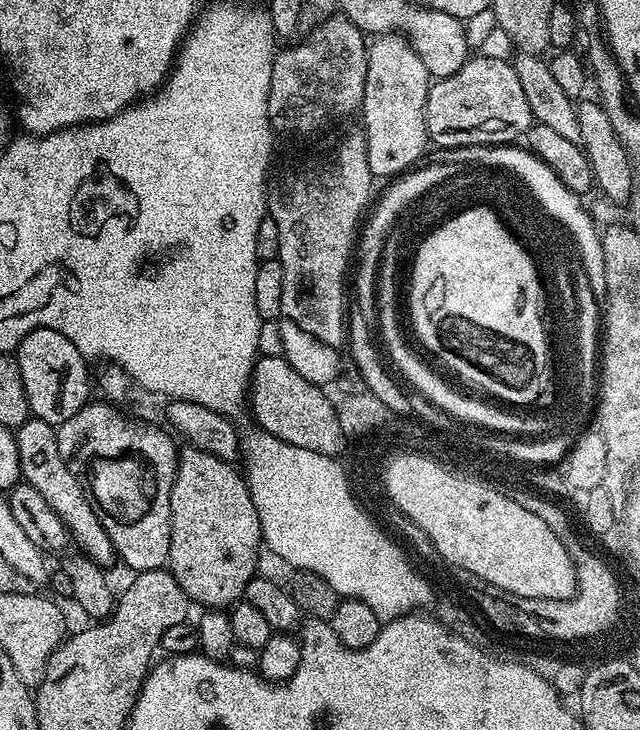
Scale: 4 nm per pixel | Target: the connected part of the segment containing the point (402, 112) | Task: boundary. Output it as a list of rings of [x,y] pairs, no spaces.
[[[380,34],[373,40],[376,41],[368,44],[362,135],[373,177],[396,178],[407,173],[415,165],[412,163],[423,154],[424,147],[429,147],[424,107],[434,80],[428,75],[422,58],[418,58],[416,51],[403,36]]]

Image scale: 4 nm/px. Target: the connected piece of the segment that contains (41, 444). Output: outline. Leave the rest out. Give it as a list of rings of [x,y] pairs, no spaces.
[[[30,418],[21,428],[15,429],[16,445],[18,446],[18,458],[20,459],[20,475],[23,483],[34,486],[46,502],[62,518],[62,522],[68,527],[71,539],[77,540],[80,549],[87,559],[93,560],[101,568],[111,569],[112,563],[117,563],[118,557],[114,550],[114,542],[110,542],[110,534],[98,522],[98,514],[94,514],[92,505],[88,502],[88,496],[84,493],[84,485],[73,474],[70,466],[62,458],[58,450],[58,438],[56,428],[51,424]]]

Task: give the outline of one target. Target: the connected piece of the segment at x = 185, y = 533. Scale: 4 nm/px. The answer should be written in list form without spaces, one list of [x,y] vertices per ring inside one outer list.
[[[191,446],[179,449],[176,461],[176,477],[170,490],[170,554],[167,569],[179,582],[193,605],[204,604],[208,610],[224,610],[235,605],[243,597],[244,587],[257,575],[256,555],[262,552],[260,519],[258,510],[250,498],[247,479],[232,469],[227,460],[218,458],[206,450]]]

